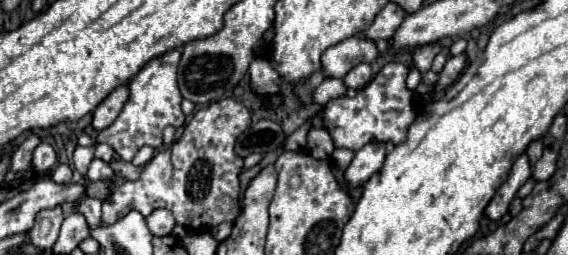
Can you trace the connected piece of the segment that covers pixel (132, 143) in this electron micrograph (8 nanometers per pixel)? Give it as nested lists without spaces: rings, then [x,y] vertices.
[[[169,51],[163,57],[157,57],[153,61],[149,61],[137,75],[135,79],[129,83],[129,99],[123,105],[123,111],[119,113],[119,117],[115,119],[115,123],[103,131],[97,133],[95,137],[95,145],[97,143],[107,143],[115,149],[115,153],[125,159],[131,161],[135,157],[135,153],[143,147],[149,145],[153,149],[161,147],[161,137],[163,137],[163,129],[173,125],[175,129],[183,127],[185,123],[185,115],[181,111],[181,93],[177,87],[177,63],[181,59],[179,51]]]

